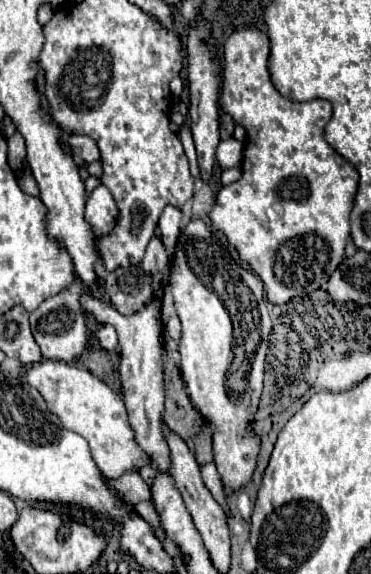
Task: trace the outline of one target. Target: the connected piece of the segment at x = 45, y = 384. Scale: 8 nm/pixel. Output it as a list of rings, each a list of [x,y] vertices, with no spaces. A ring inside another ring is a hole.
[[[40,361],[36,365],[26,365],[24,381],[40,391],[48,409],[62,419],[66,429],[82,435],[90,443],[92,457],[96,465],[100,465],[104,477],[118,479],[124,471],[138,471],[142,465],[150,463],[148,453],[134,439],[134,429],[128,423],[128,411],[122,397],[90,371],[64,361]]]

